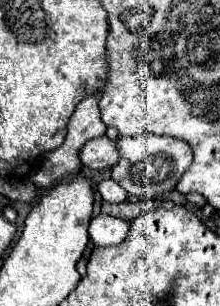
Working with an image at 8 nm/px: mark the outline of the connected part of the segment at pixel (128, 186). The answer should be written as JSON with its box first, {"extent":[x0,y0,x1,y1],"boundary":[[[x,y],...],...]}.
{"extent":[112,137,192,197],"boundary":[[[120,137],[120,161],[112,167],[112,179],[134,197],[156,197],[176,189],[178,179],[192,163],[192,147],[174,137]]]}

